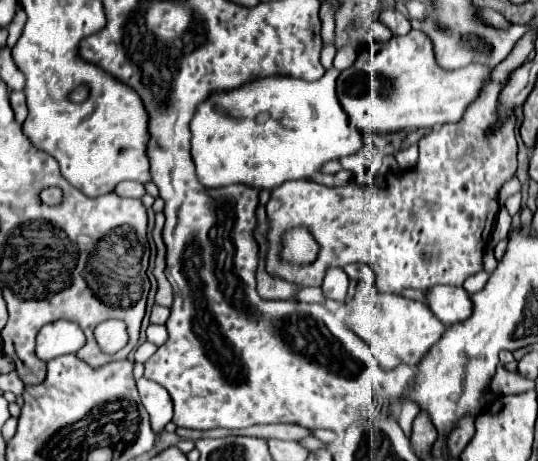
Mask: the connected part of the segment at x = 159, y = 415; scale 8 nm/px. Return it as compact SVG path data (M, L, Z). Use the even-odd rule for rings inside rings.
M147 378L137 380L137 388L139 388L139 396L141 396L145 410L151 416L153 432L155 434L163 432L165 424L169 424L173 418L173 402L169 398L169 392L163 386L159 386Z

